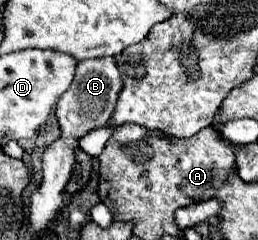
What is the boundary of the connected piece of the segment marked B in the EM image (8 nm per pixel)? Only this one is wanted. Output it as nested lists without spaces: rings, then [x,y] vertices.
[[[111,56],[79,62],[75,80],[73,80],[71,88],[59,98],[59,104],[57,104],[57,110],[55,110],[59,126],[61,126],[61,136],[63,138],[67,138],[67,136],[81,138],[87,132],[105,126],[107,120],[111,118],[113,110],[115,110],[115,102],[117,102],[117,96],[119,96],[121,88],[123,88],[121,74],[119,74],[117,64]]]

